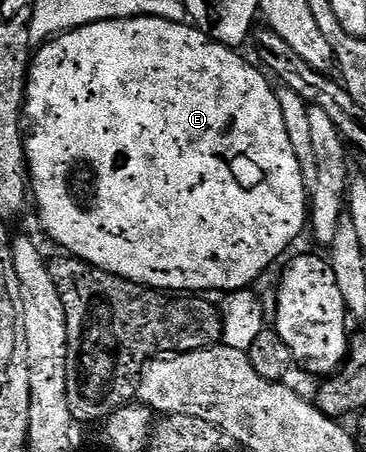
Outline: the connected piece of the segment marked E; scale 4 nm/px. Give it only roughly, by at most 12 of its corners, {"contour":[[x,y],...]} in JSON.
{"contour":[[164,17],[34,54],[70,256],[246,290],[309,225],[277,89]]}

